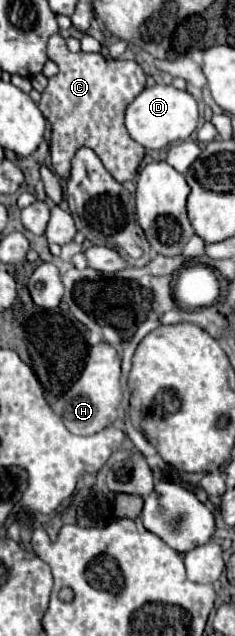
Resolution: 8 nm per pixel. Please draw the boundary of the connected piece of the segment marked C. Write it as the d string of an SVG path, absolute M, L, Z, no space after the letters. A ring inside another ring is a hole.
M53 35L49 39L47 57L59 67L59 73L49 79L49 85L41 95L39 109L51 123L51 133L53 133L51 135L51 159L53 159L55 173L61 179L69 179L73 155L77 153L77 149L89 147L97 153L97 157L103 161L105 169L113 175L115 181L119 181L119 183L131 181L137 175L137 169L139 169L139 163L145 155L145 149L129 137L125 123L123 123L123 115L125 115L127 105L145 89L147 77L145 77L143 69L135 61L119 61L119 59L105 61L99 53L83 53L83 51L71 53L61 35Z

